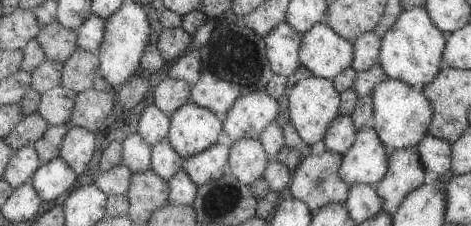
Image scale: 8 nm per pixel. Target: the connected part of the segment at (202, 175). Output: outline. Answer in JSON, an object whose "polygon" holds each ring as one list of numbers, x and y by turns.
{"polygon":[[218,143,212,144,206,150,184,159,181,167,182,172,196,187,214,181,225,172,228,152,228,146]]}

